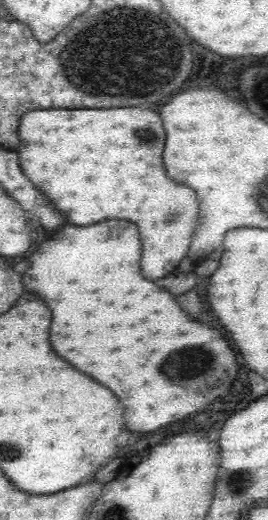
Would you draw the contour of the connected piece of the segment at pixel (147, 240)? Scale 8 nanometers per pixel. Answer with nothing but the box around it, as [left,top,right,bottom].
[18,108,199,280]

